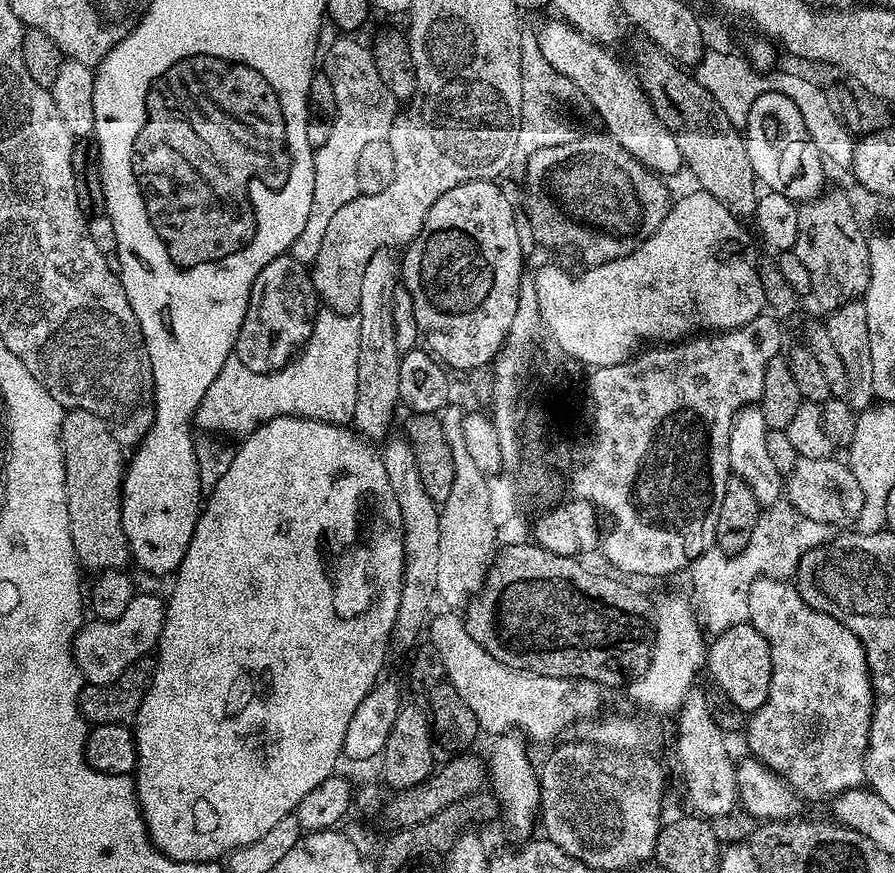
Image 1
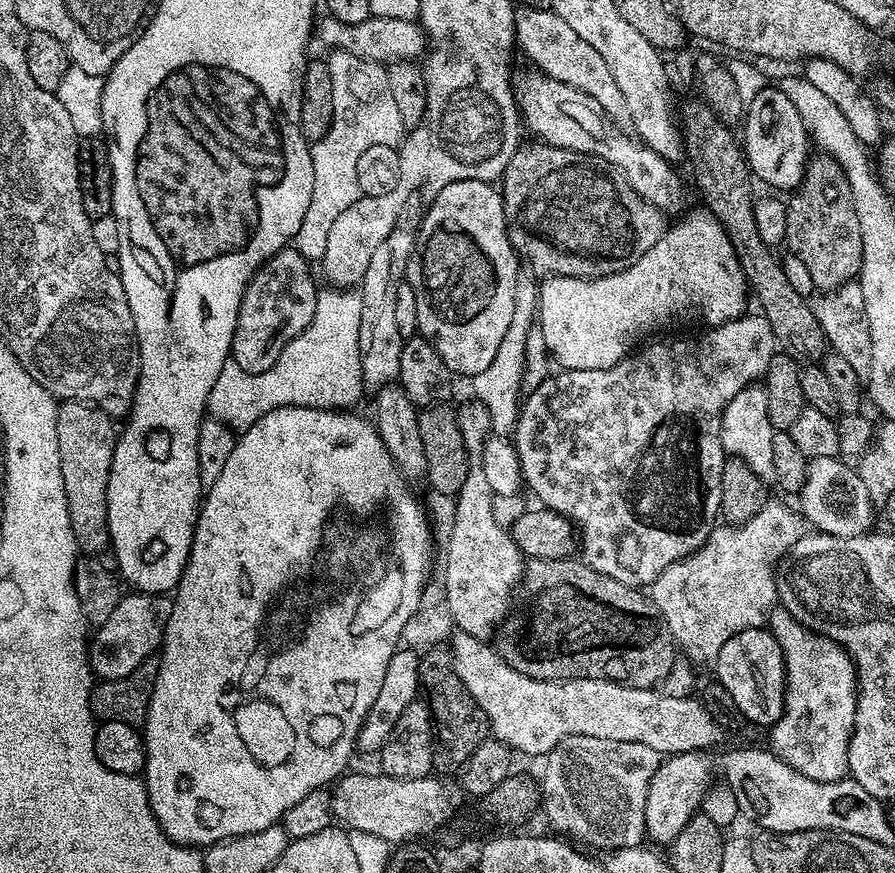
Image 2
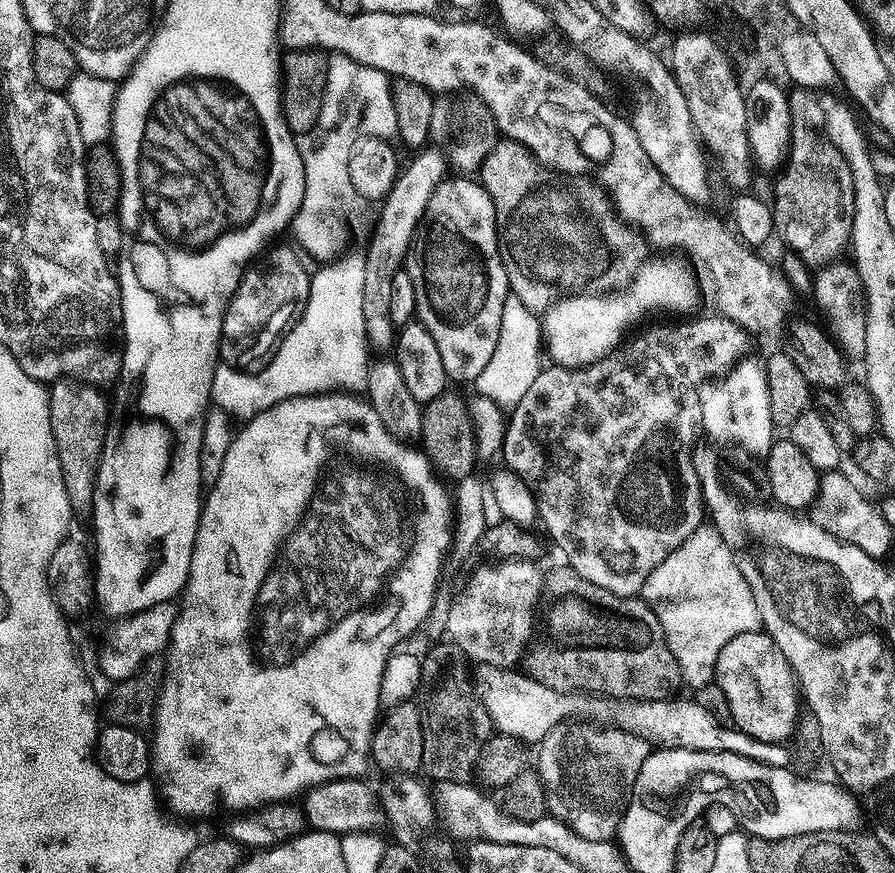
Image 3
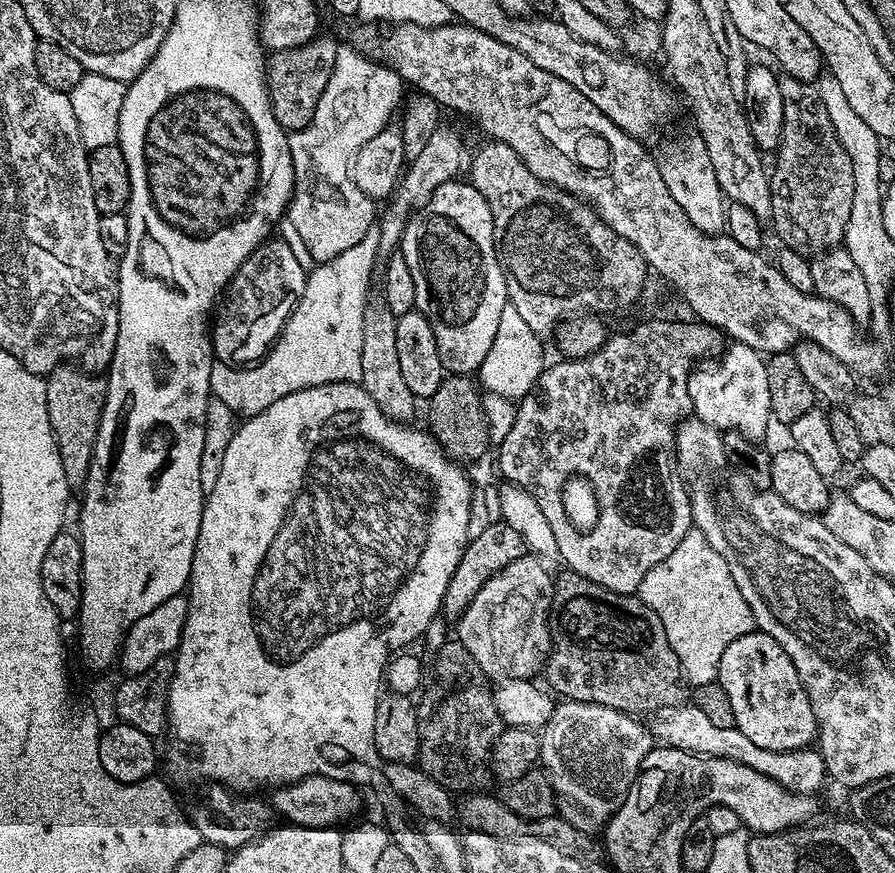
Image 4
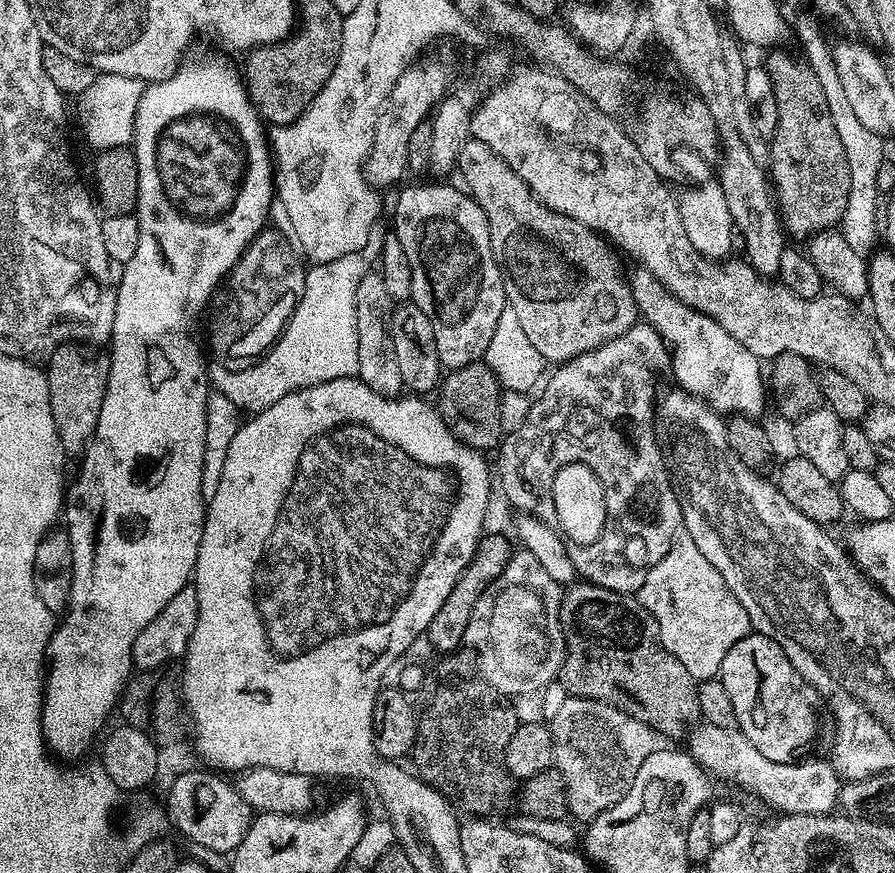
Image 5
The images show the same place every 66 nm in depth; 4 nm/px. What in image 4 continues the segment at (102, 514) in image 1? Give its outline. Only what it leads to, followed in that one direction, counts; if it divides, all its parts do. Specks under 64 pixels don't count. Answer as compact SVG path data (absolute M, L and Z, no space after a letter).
M68 362L61 364L46 377L46 410L50 414L50 426L58 442L62 470L66 470L69 485L83 485L88 477L106 393L108 386L103 375L86 372Z

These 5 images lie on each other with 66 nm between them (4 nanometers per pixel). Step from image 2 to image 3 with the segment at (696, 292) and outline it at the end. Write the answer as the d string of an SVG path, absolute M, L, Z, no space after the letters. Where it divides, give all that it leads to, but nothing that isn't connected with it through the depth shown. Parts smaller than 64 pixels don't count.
M648 258L636 276L617 291L602 292L599 295L568 294L572 296L565 300L557 299L542 319L542 340L546 345L546 356L548 354L552 359L549 361L553 365L562 368L582 368L586 364L598 362L620 347L625 337L633 331L631 328L643 316L651 312L686 311L692 304L692 291L695 288L696 280L682 261Z

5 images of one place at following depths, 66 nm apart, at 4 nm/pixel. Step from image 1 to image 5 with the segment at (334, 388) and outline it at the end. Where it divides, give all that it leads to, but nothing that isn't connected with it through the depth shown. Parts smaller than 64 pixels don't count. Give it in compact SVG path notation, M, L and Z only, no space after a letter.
M377 222L372 227L372 239L367 246L364 247L361 252L355 252L354 254L346 254L346 258L338 258L334 264L312 264L304 273L304 292L300 296L300 300L296 304L296 308L292 312L292 317L288 319L288 323L284 325L283 333L276 337L276 343L259 357L255 362L249 363L247 366L240 366L237 372L231 372L229 365L224 362L212 362L208 364L208 378L211 387L217 392L226 394L226 398L230 398L230 402L234 402L234 406L238 406L241 413L255 414L266 410L270 406L274 406L274 402L278 402L278 398L286 398L286 394L291 392L297 392L303 388L309 388L310 386L318 386L322 382L330 382L331 380L341 380L347 376L355 377L358 370L358 326L356 325L356 287L360 284L360 277L367 276L370 269L377 263L380 255L380 247L384 241L386 235L386 229L383 228L383 223Z

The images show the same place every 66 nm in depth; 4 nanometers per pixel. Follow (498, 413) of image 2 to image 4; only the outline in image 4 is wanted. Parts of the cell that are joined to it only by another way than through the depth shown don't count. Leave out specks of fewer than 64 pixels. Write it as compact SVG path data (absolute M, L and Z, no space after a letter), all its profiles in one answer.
M508 303L503 308L503 318L499 322L498 333L494 336L494 343L485 360L485 374L488 372L486 382L484 381L485 389L491 395L511 400L523 399L526 393L535 388L537 378L546 366L542 345L543 341L531 321L518 313L516 306Z

